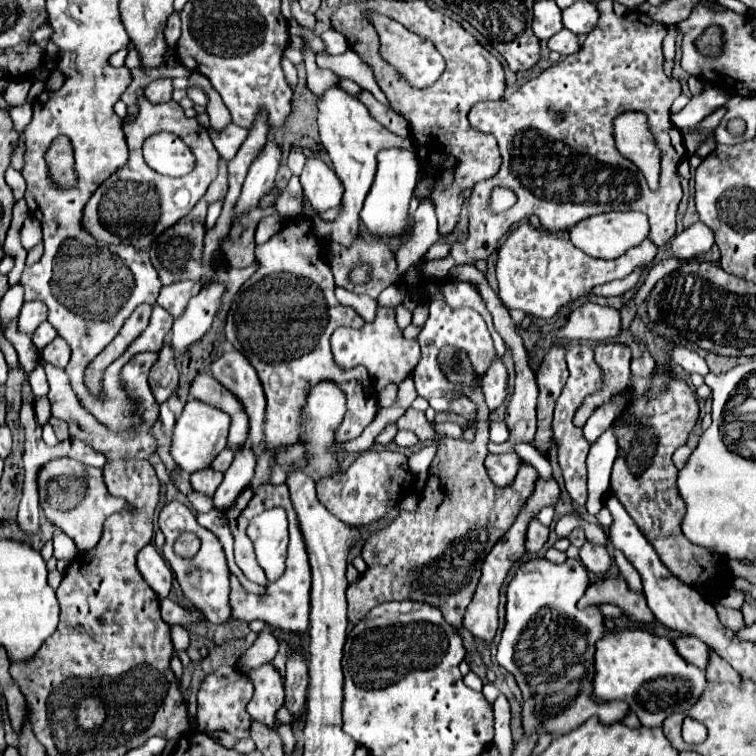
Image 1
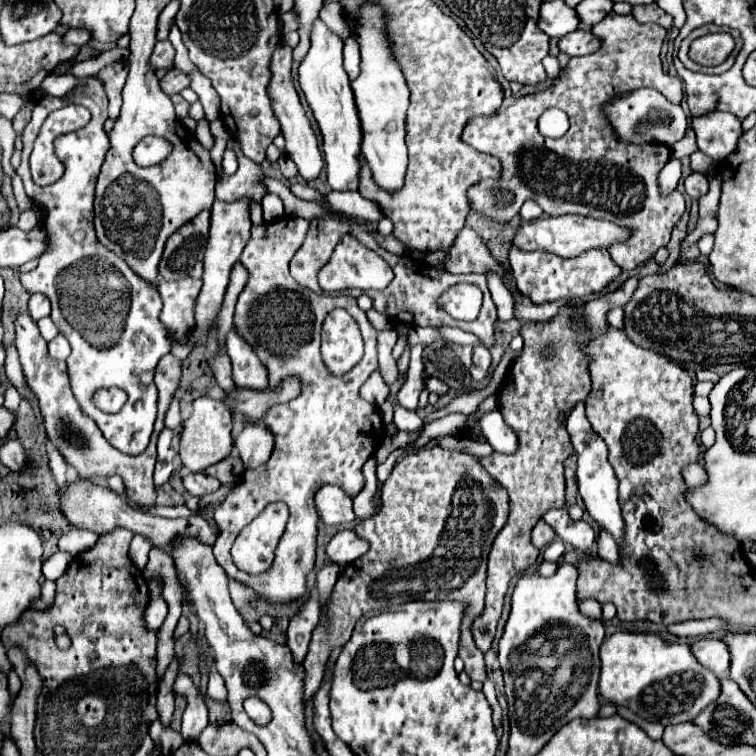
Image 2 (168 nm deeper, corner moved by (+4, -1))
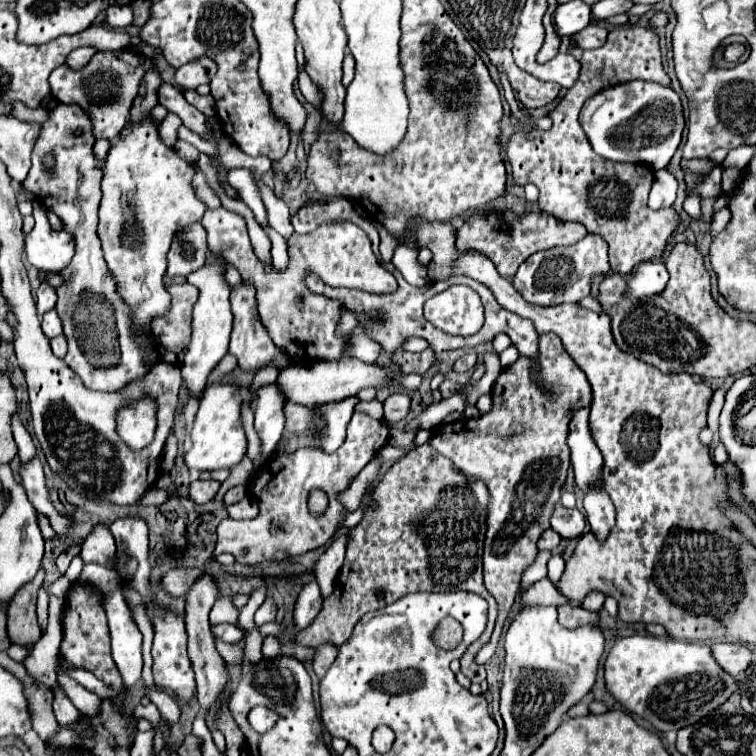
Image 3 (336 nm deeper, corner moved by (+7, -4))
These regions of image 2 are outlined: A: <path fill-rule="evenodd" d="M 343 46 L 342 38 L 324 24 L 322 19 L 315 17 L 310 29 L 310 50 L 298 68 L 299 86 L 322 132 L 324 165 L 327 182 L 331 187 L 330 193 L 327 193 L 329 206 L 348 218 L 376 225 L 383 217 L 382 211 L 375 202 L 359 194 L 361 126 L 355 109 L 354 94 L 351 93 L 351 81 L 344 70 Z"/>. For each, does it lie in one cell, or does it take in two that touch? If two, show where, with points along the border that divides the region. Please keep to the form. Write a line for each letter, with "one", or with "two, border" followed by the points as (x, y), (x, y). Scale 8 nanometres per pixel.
A: two, border (331, 191), (345, 191), (358, 191)

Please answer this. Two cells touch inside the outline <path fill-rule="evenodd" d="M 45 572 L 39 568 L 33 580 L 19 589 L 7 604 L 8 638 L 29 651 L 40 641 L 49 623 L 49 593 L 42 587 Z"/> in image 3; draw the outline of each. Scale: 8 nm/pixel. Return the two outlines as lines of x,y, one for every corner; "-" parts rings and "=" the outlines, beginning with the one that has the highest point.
39,568
30,583
19,589
7,604
7,635
11,643
27,647
29,651
40,641
41,629
37,625
36,602
46,571
=
41,587
38,589
37,602
36,602
36,615
37,615
37,625
41,629
41,633
44,633
47,629
49,623
48,619
48,603
49,603
49,593
48,590

